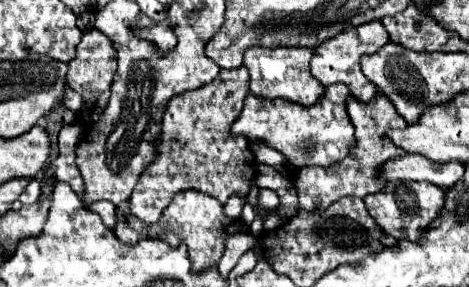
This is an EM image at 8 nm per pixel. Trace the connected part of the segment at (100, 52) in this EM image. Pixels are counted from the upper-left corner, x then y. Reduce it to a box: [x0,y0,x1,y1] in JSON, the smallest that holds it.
[67,29,117,125]

